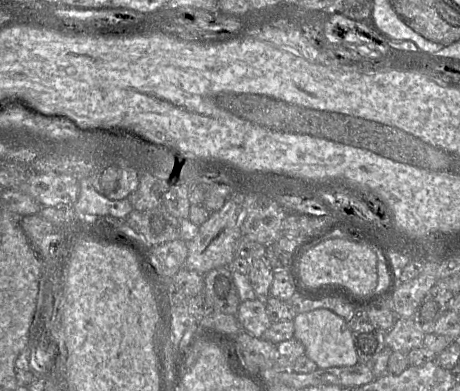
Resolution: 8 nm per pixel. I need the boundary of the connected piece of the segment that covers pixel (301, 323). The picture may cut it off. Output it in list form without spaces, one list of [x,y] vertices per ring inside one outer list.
[[[320,308],[297,314],[293,319],[294,337],[305,348],[305,355],[318,368],[353,366],[358,363],[358,355],[353,340],[353,331],[347,321],[331,310]]]

